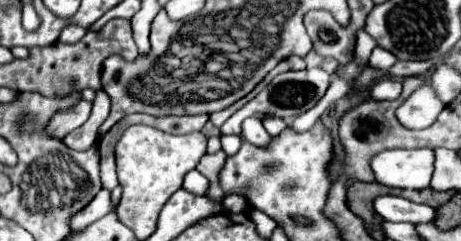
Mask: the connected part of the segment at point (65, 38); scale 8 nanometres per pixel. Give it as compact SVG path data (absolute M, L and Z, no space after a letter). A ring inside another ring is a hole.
M67 24L67 26L61 30L59 40L61 40L61 42L67 42L67 44L75 44L75 42L79 42L83 36L85 36L85 28L81 28L81 26L77 26L77 24Z

